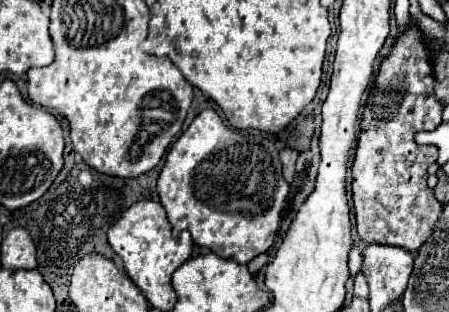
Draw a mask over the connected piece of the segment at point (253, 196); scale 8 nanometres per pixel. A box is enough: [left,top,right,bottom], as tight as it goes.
[157,109,289,265]

